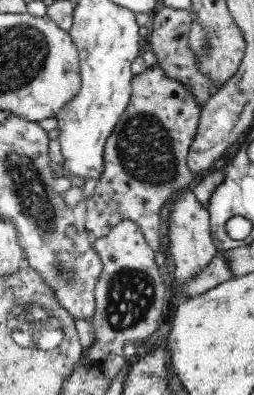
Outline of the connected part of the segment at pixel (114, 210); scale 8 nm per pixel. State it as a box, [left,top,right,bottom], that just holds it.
[85,62,202,251]

